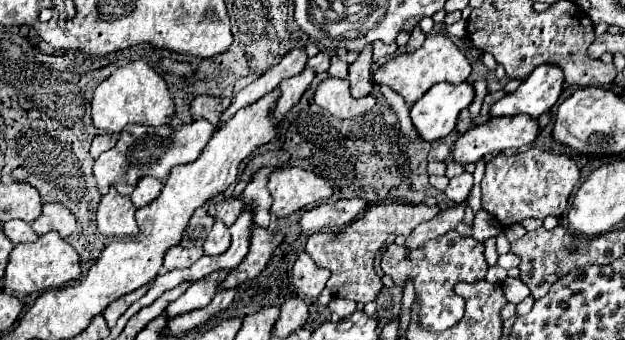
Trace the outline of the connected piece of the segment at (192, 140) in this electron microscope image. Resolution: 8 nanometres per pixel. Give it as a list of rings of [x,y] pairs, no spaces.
[[[194,121],[190,125],[178,127],[146,127],[146,125],[132,125],[124,127],[118,137],[118,143],[102,153],[94,163],[94,177],[98,181],[100,193],[106,193],[110,187],[116,187],[122,195],[130,195],[136,183],[142,177],[156,177],[166,181],[168,173],[176,165],[186,165],[198,159],[200,151],[206,147],[208,139],[218,127],[212,127],[208,121]]]

